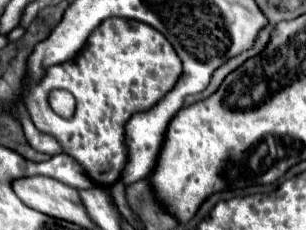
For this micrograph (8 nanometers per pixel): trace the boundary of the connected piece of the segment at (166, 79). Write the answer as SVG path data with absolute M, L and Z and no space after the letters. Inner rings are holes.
M108 18L104 20L94 32L89 36L88 56L76 56L64 64L52 66L52 72L46 72L40 84L32 88L32 92L26 98L28 112L32 116L32 122L36 128L44 134L54 136L62 150L76 158L86 174L92 178L92 182L100 186L112 186L118 178L120 172L126 164L126 148L124 148L124 122L134 114L152 108L178 80L182 74L182 60L174 52L172 44L152 26L138 22L138 20L128 20L128 18ZM56 88L68 90L76 98L76 112L70 120L64 120L50 108L48 104L48 94Z

